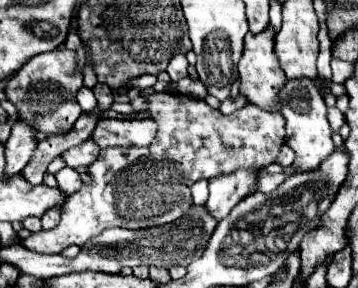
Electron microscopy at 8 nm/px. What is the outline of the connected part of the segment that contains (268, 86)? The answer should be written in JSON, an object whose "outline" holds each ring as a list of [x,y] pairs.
{"outline":[[[268,27],[266,31],[252,35],[246,35],[246,47],[244,47],[244,55],[238,63],[238,73],[240,73],[240,95],[246,97],[248,103],[264,109],[264,111],[280,111],[282,103],[280,103],[280,89],[286,83],[286,79],[282,79],[282,69],[278,67],[278,59],[274,55],[274,31],[272,27]]]}

